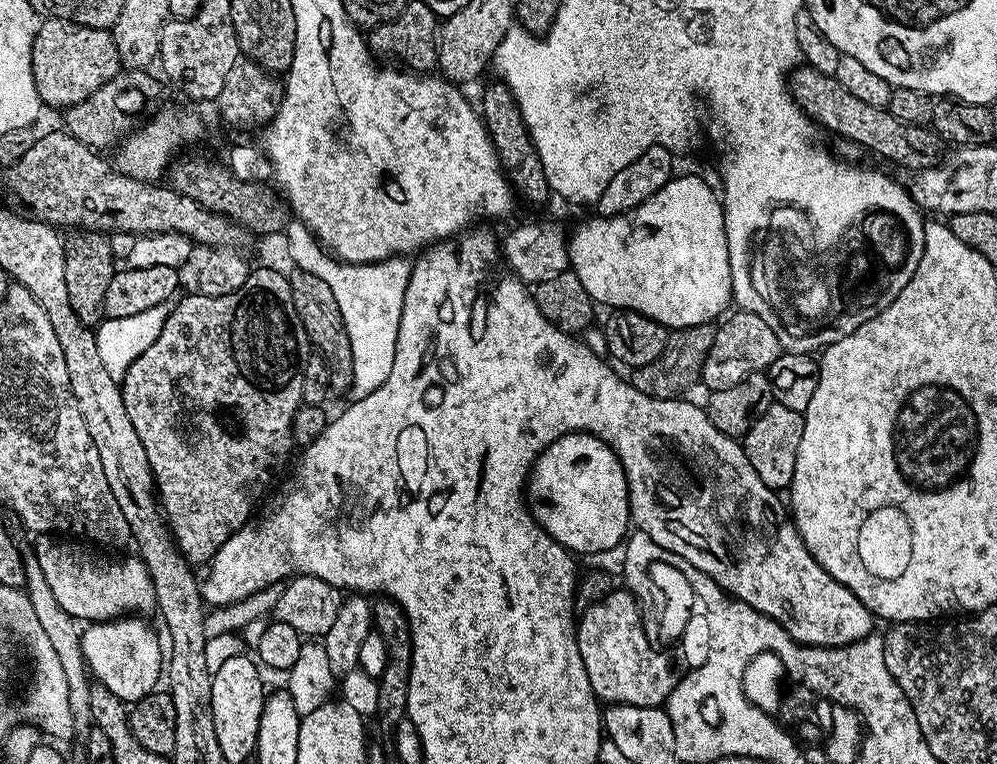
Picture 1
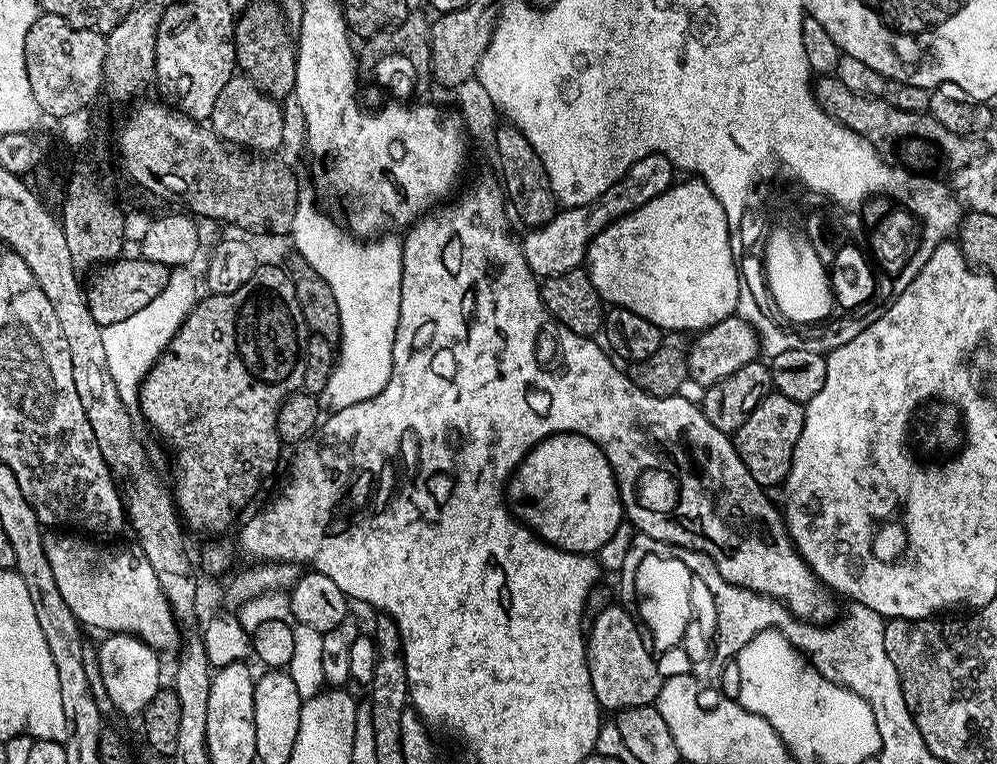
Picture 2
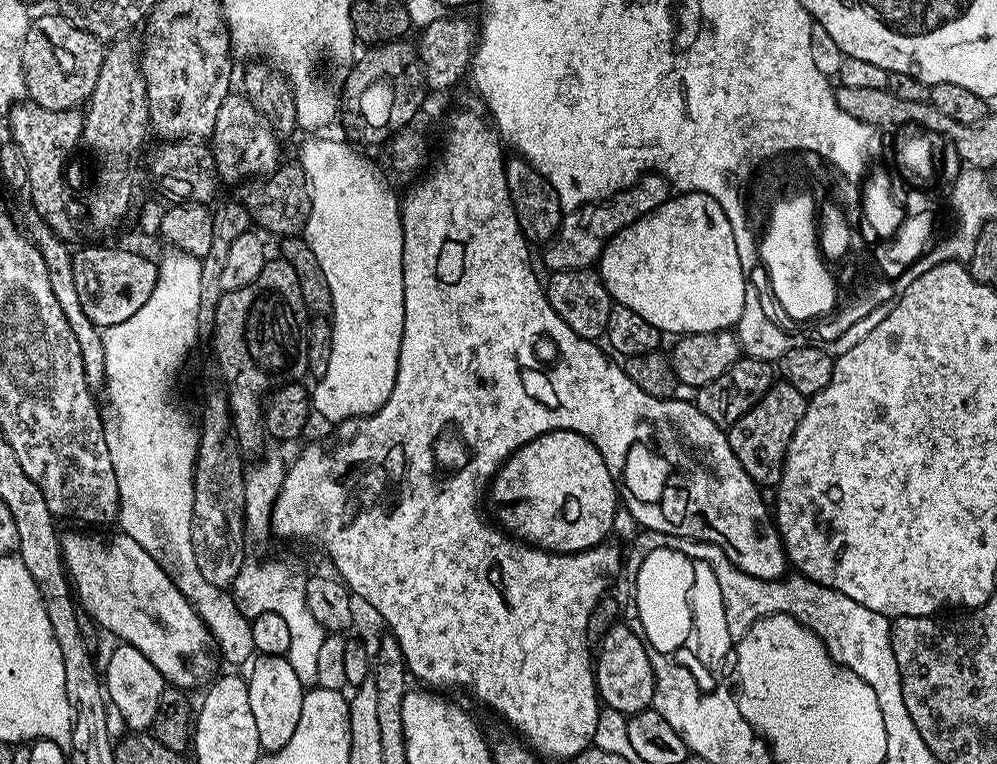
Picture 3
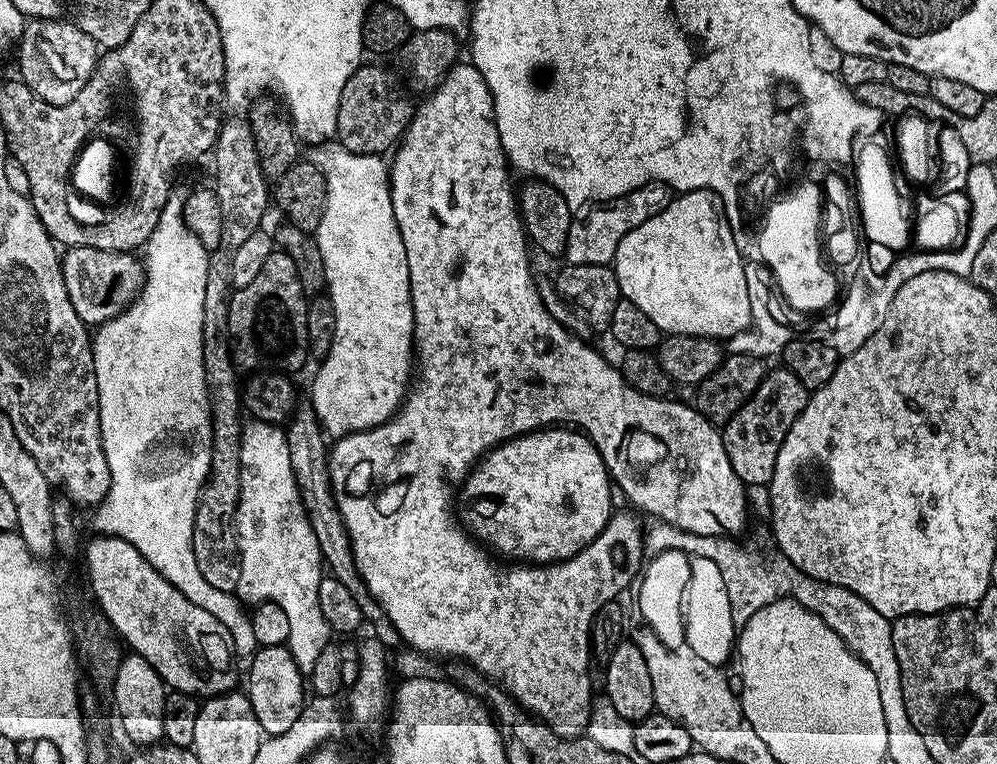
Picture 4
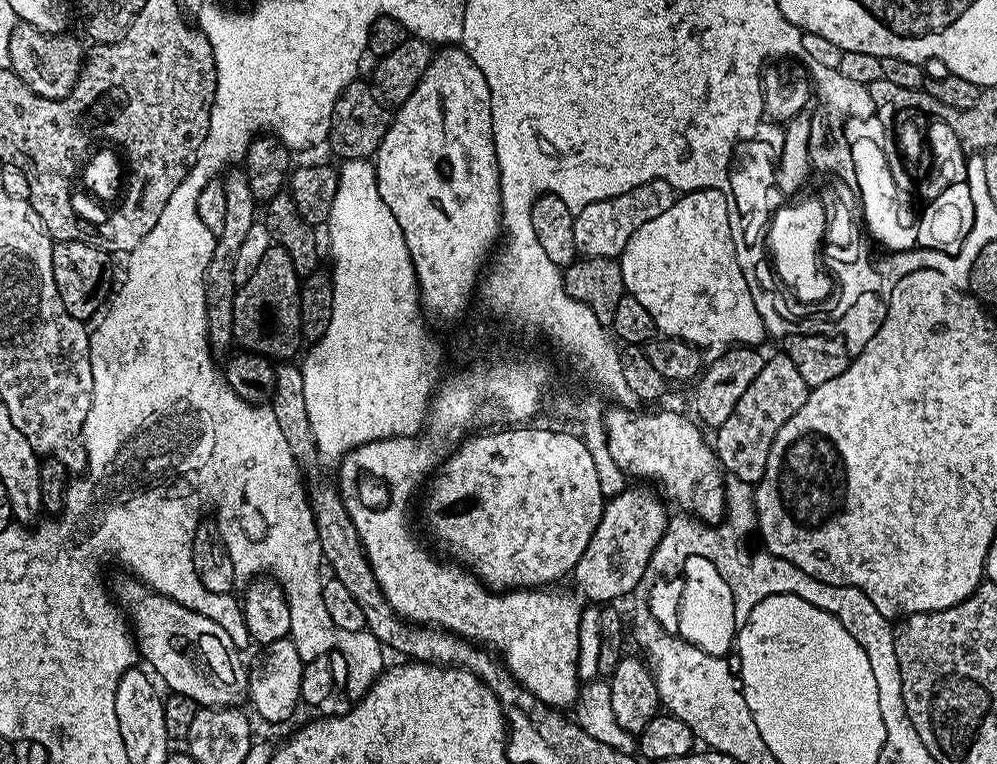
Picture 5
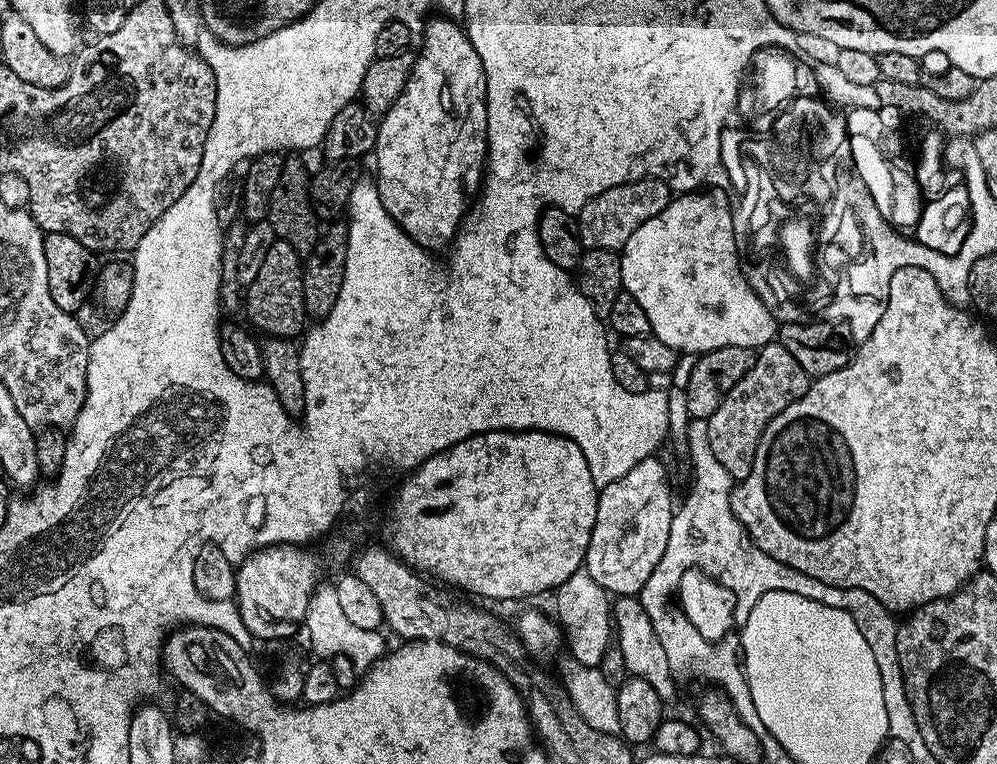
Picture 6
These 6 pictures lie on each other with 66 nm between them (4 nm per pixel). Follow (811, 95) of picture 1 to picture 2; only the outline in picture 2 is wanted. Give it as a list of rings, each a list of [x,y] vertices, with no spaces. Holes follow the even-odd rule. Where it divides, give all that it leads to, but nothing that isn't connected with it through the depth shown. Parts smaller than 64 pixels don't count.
[[[824,74],[819,77],[820,80],[815,81],[814,95],[816,103],[822,110],[826,110],[826,114],[833,116],[839,124],[846,126],[850,130],[854,130],[858,134],[862,134],[862,138],[866,138],[870,143],[877,146],[885,146],[884,144],[893,144],[900,146],[903,141],[903,135],[920,135],[922,138],[933,139],[943,148],[945,165],[956,168],[955,170],[963,170],[973,163],[981,155],[979,139],[971,136],[963,136],[962,134],[954,134],[950,130],[946,130],[946,126],[942,126],[942,122],[938,122],[933,116],[927,112],[907,112],[906,110],[898,110],[898,106],[894,106],[886,98],[878,96],[863,96],[862,94],[854,94],[854,90],[849,90],[847,86],[842,86],[842,82],[834,74]]]

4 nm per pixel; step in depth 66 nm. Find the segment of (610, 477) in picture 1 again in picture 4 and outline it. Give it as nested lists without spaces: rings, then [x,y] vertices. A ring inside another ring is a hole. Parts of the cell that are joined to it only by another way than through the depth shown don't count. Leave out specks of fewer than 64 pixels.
[[[552,426],[547,430],[537,430],[522,436],[515,436],[514,439],[498,445],[491,452],[485,452],[479,463],[473,467],[463,484],[460,485],[458,499],[454,504],[454,512],[465,532],[475,537],[481,545],[487,546],[493,553],[501,552],[501,554],[496,553],[501,557],[512,556],[508,558],[516,562],[527,562],[532,566],[559,564],[561,560],[566,560],[569,556],[578,555],[583,548],[590,546],[590,542],[594,542],[594,538],[598,538],[598,534],[602,534],[609,518],[614,514],[612,492],[614,493],[614,484],[610,479],[609,470],[604,465],[604,460],[598,454],[598,450],[592,445],[592,441],[579,430],[569,430],[564,426]]]

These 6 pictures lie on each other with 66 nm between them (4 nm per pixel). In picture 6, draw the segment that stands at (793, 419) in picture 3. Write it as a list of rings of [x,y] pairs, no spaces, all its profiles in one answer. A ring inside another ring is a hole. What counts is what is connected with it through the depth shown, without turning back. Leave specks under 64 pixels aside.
[[[779,342],[765,344],[756,353],[754,366],[746,370],[746,374],[726,394],[722,406],[714,410],[714,414],[707,421],[709,424],[709,444],[714,457],[732,475],[733,481],[745,480],[754,466],[754,458],[758,450],[758,442],[766,430],[766,426],[786,406],[790,406],[798,398],[808,392],[810,377],[806,370],[798,364],[798,358],[786,350],[786,346]]]

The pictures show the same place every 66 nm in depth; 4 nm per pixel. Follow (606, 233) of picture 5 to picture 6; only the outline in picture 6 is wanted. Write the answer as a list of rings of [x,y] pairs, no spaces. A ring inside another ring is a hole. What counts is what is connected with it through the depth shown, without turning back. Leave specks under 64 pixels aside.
[[[641,178],[629,184],[615,184],[610,190],[598,193],[579,209],[580,241],[584,243],[585,249],[623,249],[630,234],[634,234],[642,222],[650,222],[654,214],[662,214],[673,196],[673,189],[663,178]]]

